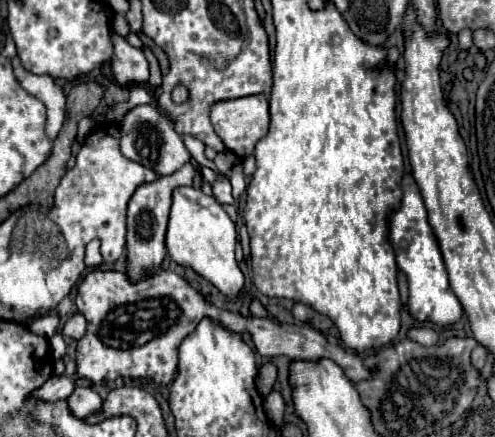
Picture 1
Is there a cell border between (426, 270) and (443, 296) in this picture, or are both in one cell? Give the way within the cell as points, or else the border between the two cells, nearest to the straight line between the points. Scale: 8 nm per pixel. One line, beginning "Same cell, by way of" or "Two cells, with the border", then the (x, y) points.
Same cell, by way of (435, 296)

